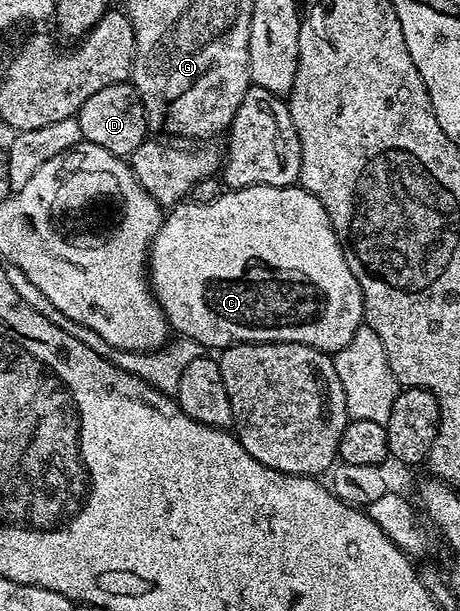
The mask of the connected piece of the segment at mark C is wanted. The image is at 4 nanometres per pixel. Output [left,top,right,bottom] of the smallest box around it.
[150,184,364,352]

